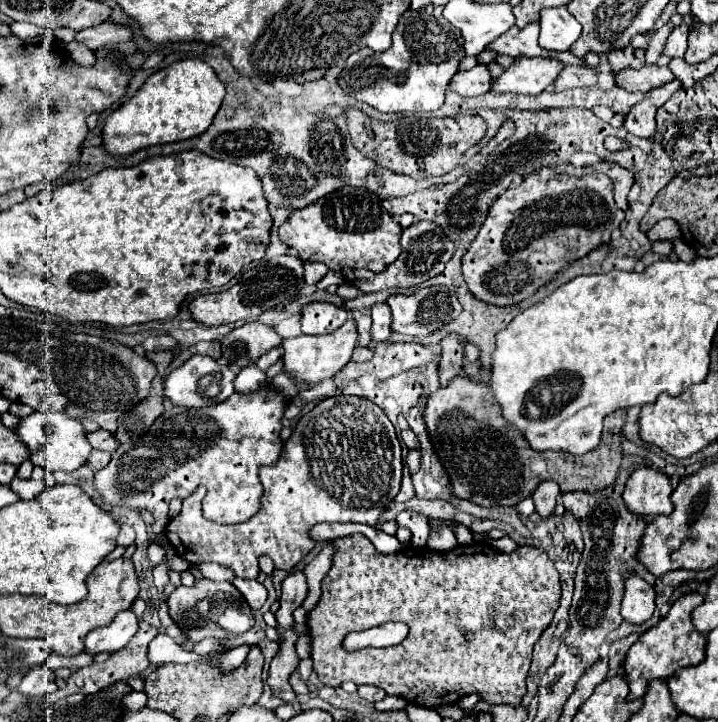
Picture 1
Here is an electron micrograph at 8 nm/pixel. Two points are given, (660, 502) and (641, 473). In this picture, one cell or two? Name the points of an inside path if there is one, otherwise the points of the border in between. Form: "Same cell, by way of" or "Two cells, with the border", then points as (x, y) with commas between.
Same cell, by way of (651, 502), (650, 482)

